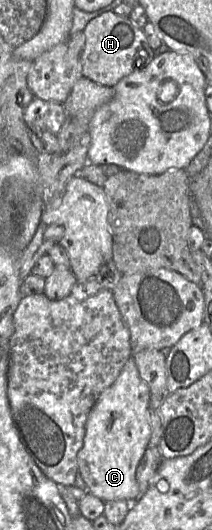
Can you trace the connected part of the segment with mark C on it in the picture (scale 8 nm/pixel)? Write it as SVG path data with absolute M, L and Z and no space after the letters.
M130 357L115 382L103 391L89 413L84 444L77 455L78 472L86 482L89 493L103 501L124 499L133 502L140 498L136 470L151 436L150 396L148 385L140 377L133 357Z

